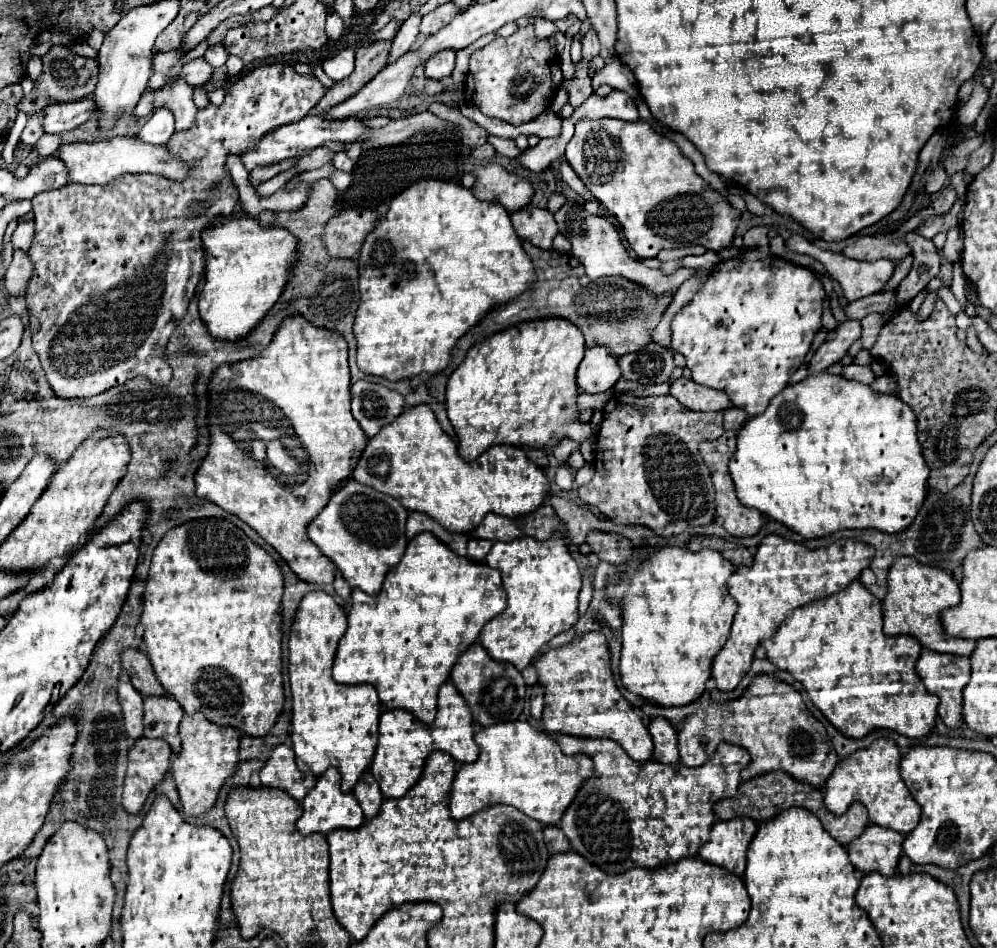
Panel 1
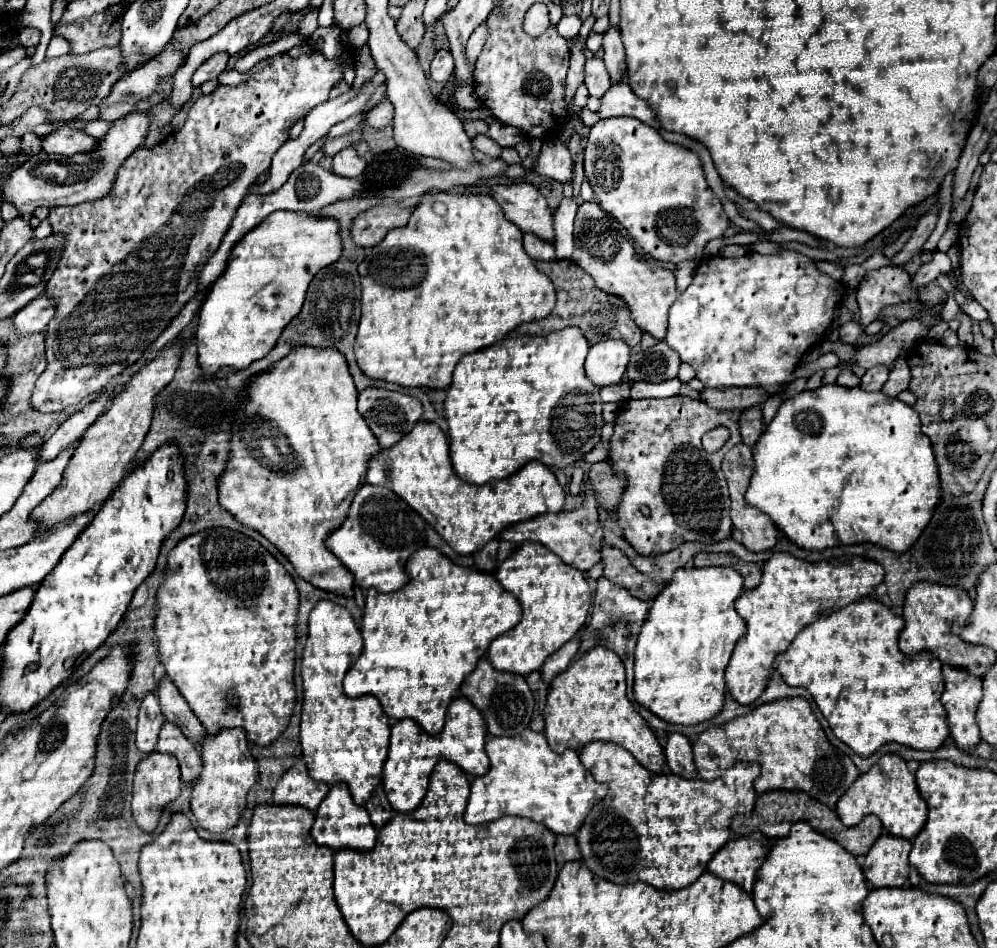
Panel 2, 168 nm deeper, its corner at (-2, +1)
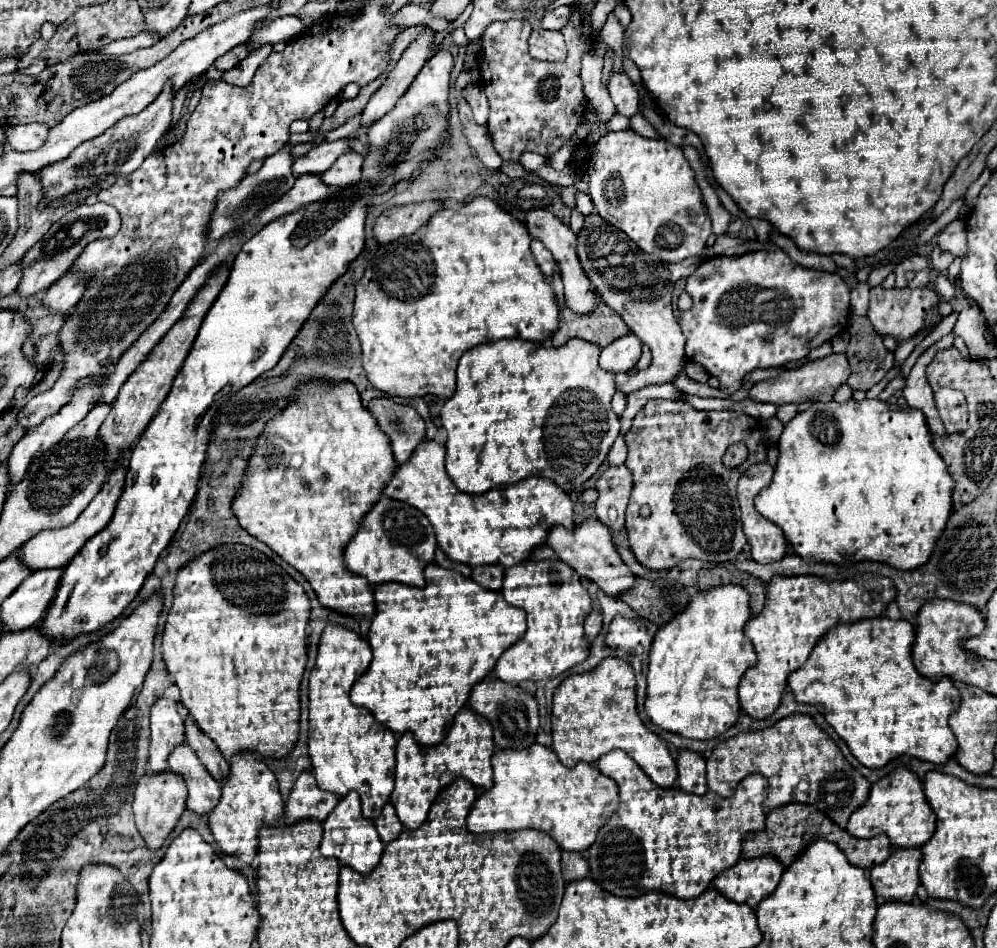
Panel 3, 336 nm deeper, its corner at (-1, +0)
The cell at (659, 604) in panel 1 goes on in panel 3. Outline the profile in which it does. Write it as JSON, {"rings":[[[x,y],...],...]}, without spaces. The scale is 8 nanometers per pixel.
{"rings":[[[727,584],[693,596],[685,612],[655,634],[645,700],[653,724],[693,740],[713,740],[737,724],[739,680],[757,662],[753,644],[747,644],[743,634],[749,618],[749,594],[741,586]]]}

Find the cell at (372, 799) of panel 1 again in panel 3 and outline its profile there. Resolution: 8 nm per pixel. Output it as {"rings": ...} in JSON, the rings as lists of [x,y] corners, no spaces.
{"rings":[[[387,804],[387,808],[383,808],[381,816],[375,820],[375,826],[377,826],[377,832],[383,842],[391,842],[403,832],[403,824],[397,818],[395,808],[391,804]]]}

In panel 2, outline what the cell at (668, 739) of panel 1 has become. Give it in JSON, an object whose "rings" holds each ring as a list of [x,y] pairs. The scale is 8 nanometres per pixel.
{"rings":[[[670,733],[666,739],[664,753],[666,753],[666,765],[672,773],[684,775],[686,779],[694,777],[696,767],[694,767],[694,759],[692,759],[692,747],[684,735]]]}

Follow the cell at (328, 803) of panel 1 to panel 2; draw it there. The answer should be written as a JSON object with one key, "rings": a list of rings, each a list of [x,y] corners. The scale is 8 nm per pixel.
{"rings":[[[336,783],[330,787],[328,795],[322,799],[314,815],[316,817],[310,835],[320,845],[326,845],[334,851],[340,847],[356,847],[358,851],[368,851],[368,847],[376,843],[376,827],[372,825],[368,811],[352,801],[352,795],[348,795],[348,787],[344,787],[344,783]]]}

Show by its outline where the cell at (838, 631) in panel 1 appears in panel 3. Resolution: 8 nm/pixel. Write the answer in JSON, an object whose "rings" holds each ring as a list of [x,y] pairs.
{"rings":[[[885,616],[881,618],[875,618],[875,620],[861,620],[861,622],[855,622],[855,624],[841,624],[841,628],[835,628],[831,634],[825,636],[825,640],[819,640],[817,648],[813,648],[805,668],[793,672],[789,676],[789,686],[797,698],[797,702],[801,704],[811,704],[815,706],[827,720],[827,724],[839,734],[841,740],[845,740],[845,744],[849,746],[851,754],[867,768],[883,768],[885,764],[889,764],[891,760],[899,758],[899,756],[913,756],[913,758],[919,758],[919,760],[925,760],[925,762],[933,762],[933,764],[947,764],[947,760],[957,752],[957,740],[955,740],[955,734],[951,732],[949,728],[949,716],[959,708],[959,690],[953,686],[951,680],[939,680],[939,684],[931,684],[931,680],[923,680],[923,676],[919,676],[919,672],[915,672],[915,666],[913,666],[913,660],[911,660],[911,648],[915,644],[915,628],[907,622],[907,620],[889,620]]]}

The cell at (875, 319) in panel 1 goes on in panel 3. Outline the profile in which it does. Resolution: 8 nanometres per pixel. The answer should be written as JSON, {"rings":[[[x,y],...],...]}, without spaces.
{"rings":[[[829,354],[825,358],[807,362],[795,370],[785,370],[777,378],[757,382],[751,390],[749,396],[761,402],[771,402],[771,404],[803,404],[803,402],[829,402],[833,400],[835,392],[839,386],[843,386],[849,378],[849,364],[845,354]]]}

